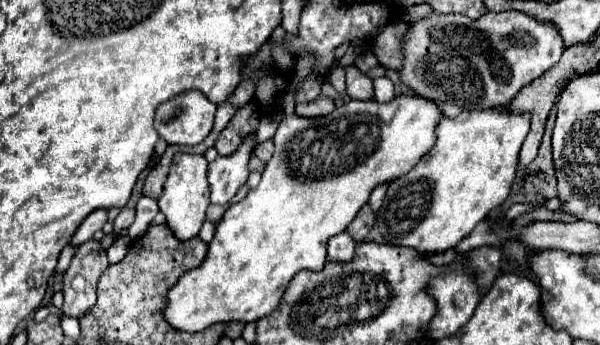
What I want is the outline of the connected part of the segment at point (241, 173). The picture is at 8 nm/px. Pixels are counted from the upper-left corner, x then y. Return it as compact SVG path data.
M246 138L244 144L232 156L218 156L208 164L208 184L210 184L210 202L228 204L230 198L246 184L248 178L248 158L252 154L252 138Z

